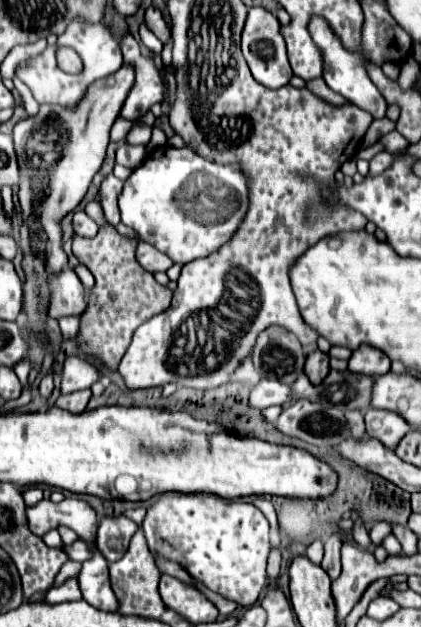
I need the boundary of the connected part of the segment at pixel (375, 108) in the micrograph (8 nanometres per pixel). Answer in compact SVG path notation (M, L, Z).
M312 17L310 25L308 25L310 33L312 33L312 39L318 47L322 47L322 55L324 55L324 81L326 85L340 93L342 97L346 97L348 101L352 101L356 107L368 111L374 119L382 119L384 113L386 113L386 99L380 95L380 91L372 85L366 69L364 69L364 63L362 63L362 55L354 55L354 53L348 53L342 43L338 43L338 39L334 37L332 29L326 25L326 21L322 21L320 17Z

